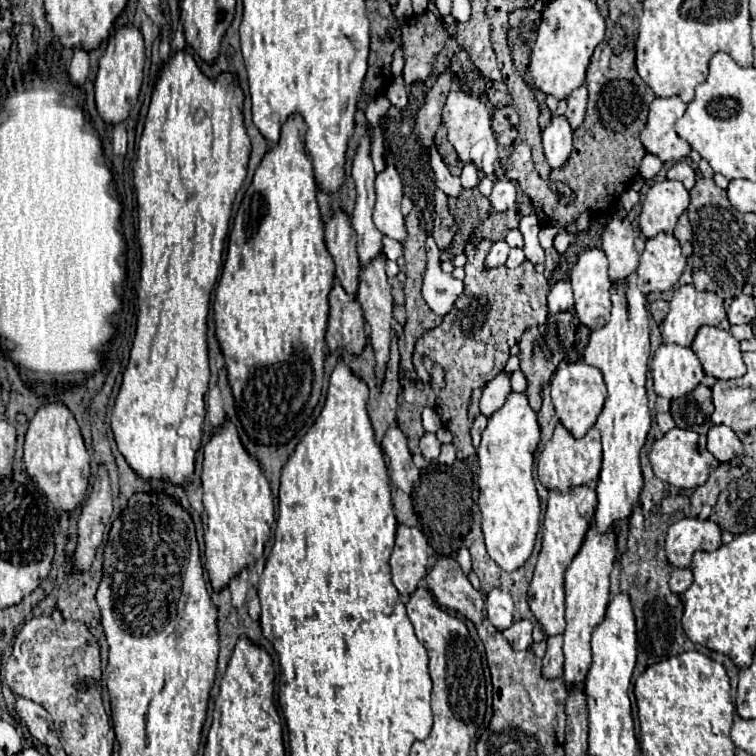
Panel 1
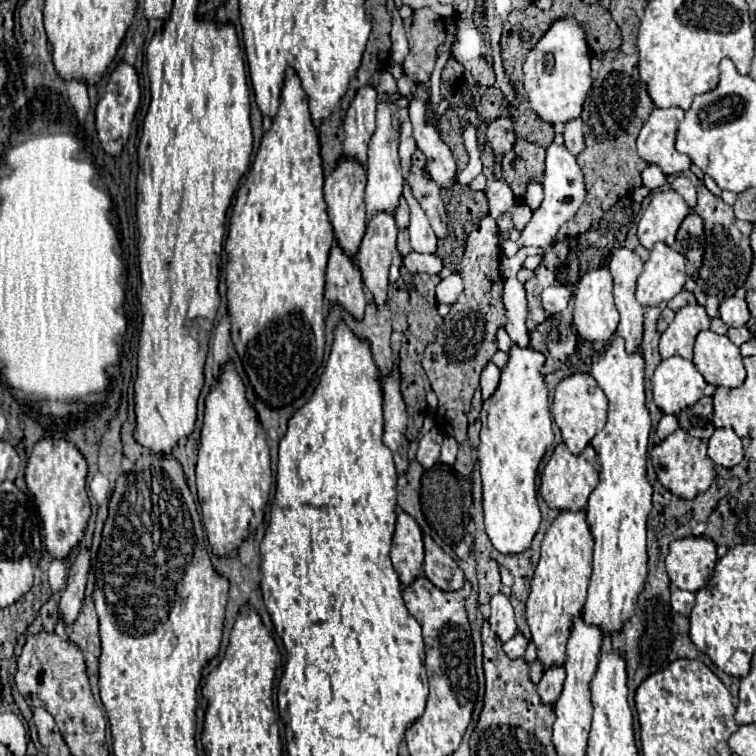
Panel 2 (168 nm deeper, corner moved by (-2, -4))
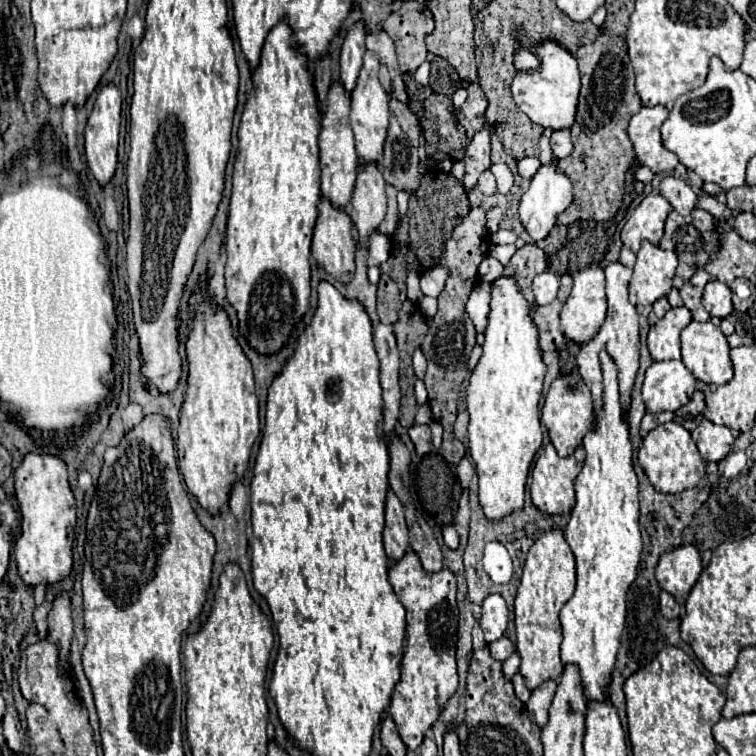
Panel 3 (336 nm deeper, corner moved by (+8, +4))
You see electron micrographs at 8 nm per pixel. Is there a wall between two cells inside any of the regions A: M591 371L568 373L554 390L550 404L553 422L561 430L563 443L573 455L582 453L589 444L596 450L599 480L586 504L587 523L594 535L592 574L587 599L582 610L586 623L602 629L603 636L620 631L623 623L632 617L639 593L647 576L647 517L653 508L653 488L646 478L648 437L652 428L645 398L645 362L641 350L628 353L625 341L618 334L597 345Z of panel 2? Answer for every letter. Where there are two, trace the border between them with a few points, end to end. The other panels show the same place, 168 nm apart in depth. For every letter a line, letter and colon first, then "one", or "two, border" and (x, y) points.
A: two, border (588, 372), (601, 388), (608, 401), (605, 422), (601, 430), (591, 439), (591, 443)

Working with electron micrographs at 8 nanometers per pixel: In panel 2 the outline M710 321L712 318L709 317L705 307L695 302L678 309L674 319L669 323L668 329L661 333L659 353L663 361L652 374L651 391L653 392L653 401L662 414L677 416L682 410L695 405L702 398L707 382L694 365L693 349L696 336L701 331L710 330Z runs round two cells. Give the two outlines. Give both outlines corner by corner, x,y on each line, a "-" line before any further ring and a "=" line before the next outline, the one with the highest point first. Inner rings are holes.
700,303
684,305
675,312
668,329
661,333
659,353
664,360
673,356
693,360
696,336
701,331
710,330
712,318
=
673,356
656,367
651,379
653,401
662,414
679,415
703,396
706,380
696,369
693,360

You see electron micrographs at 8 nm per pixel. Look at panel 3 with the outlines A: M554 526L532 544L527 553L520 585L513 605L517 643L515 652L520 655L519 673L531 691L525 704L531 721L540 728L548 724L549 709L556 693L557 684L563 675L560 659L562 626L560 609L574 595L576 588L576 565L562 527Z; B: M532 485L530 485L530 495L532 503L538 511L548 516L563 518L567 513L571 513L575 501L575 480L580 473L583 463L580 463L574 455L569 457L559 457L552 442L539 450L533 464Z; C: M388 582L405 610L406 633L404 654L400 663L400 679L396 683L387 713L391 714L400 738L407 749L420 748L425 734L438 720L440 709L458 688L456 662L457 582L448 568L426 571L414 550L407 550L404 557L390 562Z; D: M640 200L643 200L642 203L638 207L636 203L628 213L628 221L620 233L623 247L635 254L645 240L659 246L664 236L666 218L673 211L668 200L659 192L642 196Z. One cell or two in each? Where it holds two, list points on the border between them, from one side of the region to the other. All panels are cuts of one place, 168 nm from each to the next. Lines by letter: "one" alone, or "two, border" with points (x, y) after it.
A: two, border (557, 682), (549, 678), (531, 691)
B: one
C: one
D: one

